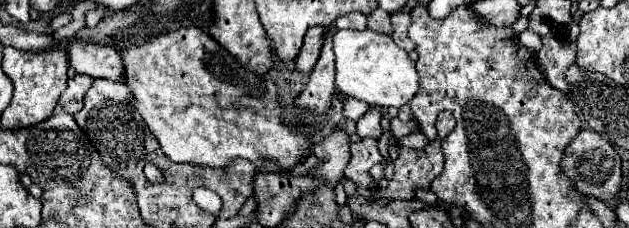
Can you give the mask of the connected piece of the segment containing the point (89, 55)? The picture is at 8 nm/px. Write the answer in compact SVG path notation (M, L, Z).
M89 42L69 44L69 64L91 78L107 78L115 82L125 82L125 64L121 62L119 50Z

